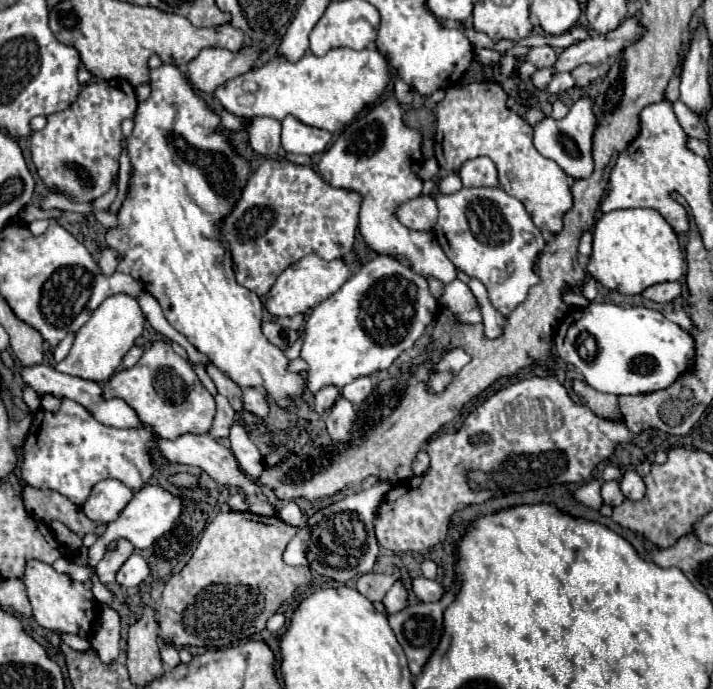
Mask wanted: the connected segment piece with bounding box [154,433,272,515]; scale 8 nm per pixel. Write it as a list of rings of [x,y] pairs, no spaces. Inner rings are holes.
[[[184,433],[176,439],[162,439],[162,437],[154,437],[156,447],[160,449],[160,453],[174,463],[182,463],[182,465],[196,465],[200,469],[204,469],[216,483],[220,485],[232,485],[242,489],[242,493],[246,495],[246,501],[250,505],[252,513],[258,515],[272,515],[272,505],[268,503],[268,499],[260,493],[260,487],[256,483],[252,483],[238,467],[236,467],[236,457],[232,455],[232,451],[228,451],[226,447],[222,447],[216,439],[212,439],[210,435],[196,435],[196,433]]]

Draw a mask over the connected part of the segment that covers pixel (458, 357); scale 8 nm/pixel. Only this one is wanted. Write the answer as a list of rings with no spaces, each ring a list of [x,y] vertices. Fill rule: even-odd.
[[[452,349],[452,351],[446,351],[444,359],[438,361],[434,365],[434,369],[438,371],[450,371],[450,373],[458,373],[466,363],[470,361],[470,357],[462,351],[462,349]]]

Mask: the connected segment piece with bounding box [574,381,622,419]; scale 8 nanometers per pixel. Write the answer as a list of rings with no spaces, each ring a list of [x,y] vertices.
[[[574,381],[574,393],[578,395],[578,399],[584,405],[588,405],[600,417],[606,417],[606,419],[622,419],[620,409],[618,409],[618,401],[616,401],[614,395],[598,393],[590,385],[586,385],[584,381]]]

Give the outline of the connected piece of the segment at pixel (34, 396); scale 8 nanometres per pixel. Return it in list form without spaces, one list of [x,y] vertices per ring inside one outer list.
[[[31,387],[24,388],[22,398],[30,413],[35,413],[40,408],[40,397]]]

